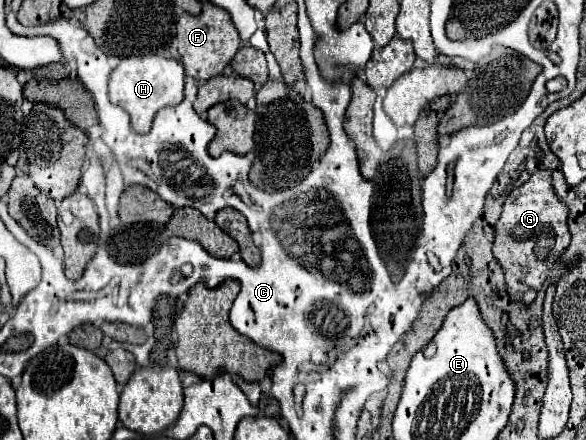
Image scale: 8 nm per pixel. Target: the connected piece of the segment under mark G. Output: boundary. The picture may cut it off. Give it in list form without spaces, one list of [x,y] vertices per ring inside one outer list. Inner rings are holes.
[[[535,171],[529,181],[507,195],[501,217],[495,225],[493,255],[499,261],[511,301],[533,303],[537,291],[551,273],[555,261],[569,245],[567,207],[559,203],[551,189],[551,171]]]

